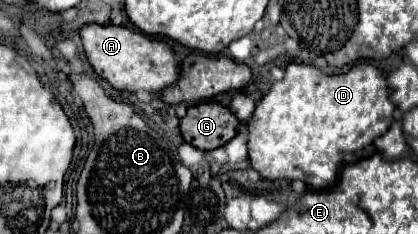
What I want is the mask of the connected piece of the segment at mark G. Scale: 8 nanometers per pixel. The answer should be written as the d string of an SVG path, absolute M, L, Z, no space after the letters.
M199 102L179 120L181 136L199 150L215 150L235 136L237 118L217 102Z

